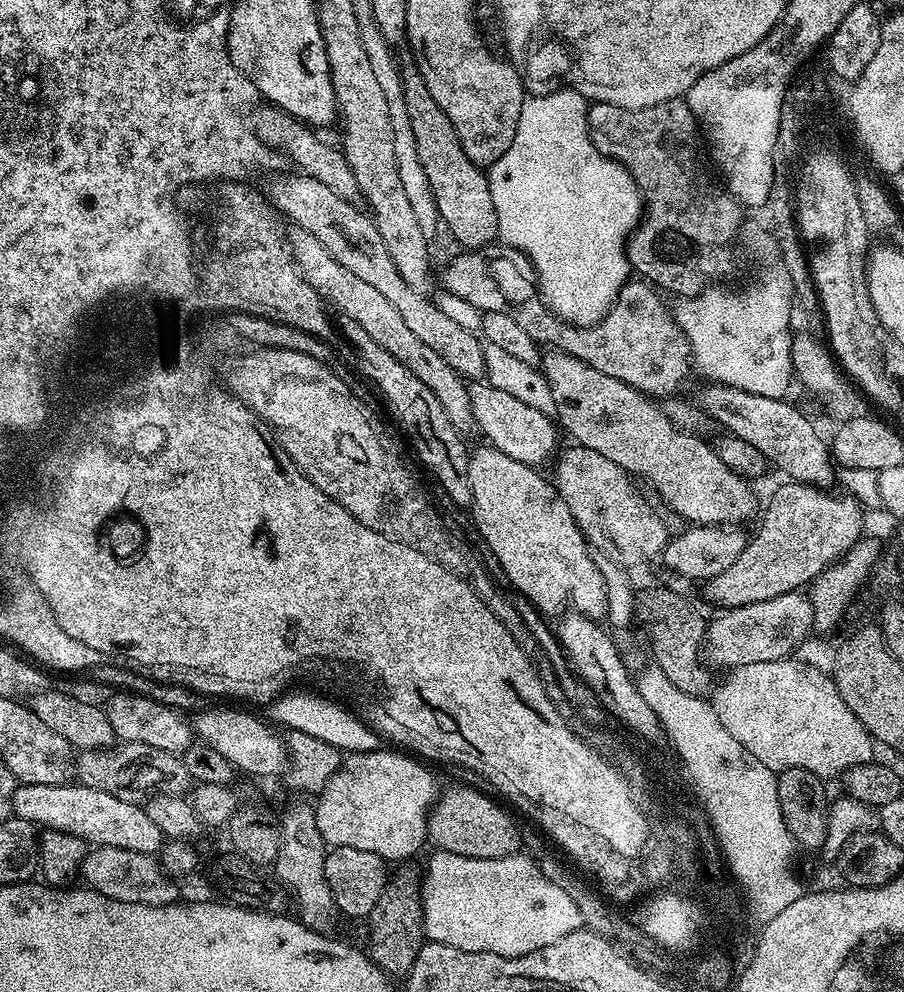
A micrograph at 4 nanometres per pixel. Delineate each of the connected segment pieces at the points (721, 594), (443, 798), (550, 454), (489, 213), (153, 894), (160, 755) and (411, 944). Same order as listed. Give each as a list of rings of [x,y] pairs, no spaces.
[[[784,482],[769,498],[756,537],[747,541],[736,562],[703,585],[709,602],[717,604],[717,609],[727,610],[766,602],[778,598],[778,594],[799,592],[841,560],[865,535],[866,512],[851,496],[832,494],[810,484]]]
[[[448,788],[437,795],[428,811],[428,834],[426,837],[433,849],[466,858],[502,858],[521,851],[521,829],[504,808],[499,808],[488,796],[476,788]]]
[[[472,382],[467,385],[470,394],[470,406],[474,410],[474,418],[479,435],[484,435],[491,447],[502,454],[514,458],[514,462],[522,462],[533,466],[541,466],[557,455],[556,432],[558,424],[551,415],[536,410],[514,398],[504,390],[496,389],[487,382]]]
[[[411,58],[405,60],[400,64],[402,98],[406,98],[406,114],[414,130],[414,146],[418,146],[418,158],[422,162],[422,170],[426,170],[426,179],[434,194],[439,223],[448,227],[449,234],[460,243],[461,249],[487,249],[487,244],[498,236],[498,218],[494,198],[490,198],[487,171],[466,158],[466,150],[462,150],[462,142],[454,125],[450,118],[446,118],[442,106],[434,102],[416,61]]]
[[[97,845],[83,860],[80,874],[86,878],[84,882],[87,887],[115,901],[170,906],[181,899],[181,885],[163,872],[159,861],[151,853]]]
[[[117,743],[110,748],[99,748],[89,752],[81,751],[74,760],[74,776],[85,788],[102,790],[106,794],[114,794],[114,798],[122,798],[122,802],[143,805],[145,801],[155,795],[182,796],[187,789],[191,789],[192,779],[186,770],[183,759],[175,753],[158,750],[154,746],[145,744]]]
[[[400,866],[397,872],[391,873],[388,884],[382,890],[382,898],[374,902],[374,910],[370,910],[366,917],[368,936],[372,939],[372,945],[366,948],[368,957],[389,974],[407,973],[414,958],[418,958],[418,950],[426,942],[424,908],[420,905],[422,882],[419,873],[408,867],[412,866]]]

